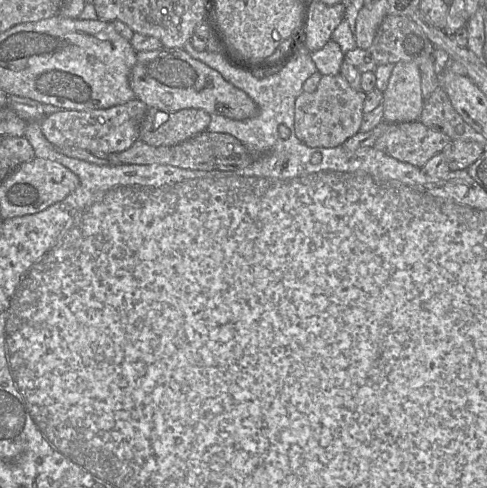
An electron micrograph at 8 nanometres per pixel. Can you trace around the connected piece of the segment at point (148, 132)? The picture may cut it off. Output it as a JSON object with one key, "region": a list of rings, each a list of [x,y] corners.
{"region":[[[148,107],[139,139],[152,146],[175,145],[205,131],[210,120],[211,115],[203,109],[167,111]]]}

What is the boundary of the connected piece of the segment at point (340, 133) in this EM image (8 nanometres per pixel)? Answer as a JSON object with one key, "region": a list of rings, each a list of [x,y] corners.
{"region":[[[322,75],[314,92],[303,91],[295,101],[294,129],[309,147],[334,148],[360,131],[366,93],[353,89],[341,75]]]}

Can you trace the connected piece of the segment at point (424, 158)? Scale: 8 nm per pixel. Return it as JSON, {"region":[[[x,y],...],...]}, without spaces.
{"region":[[[420,121],[397,122],[388,124],[373,146],[397,160],[421,168],[430,158],[442,152],[451,141],[446,134],[428,128]]]}

